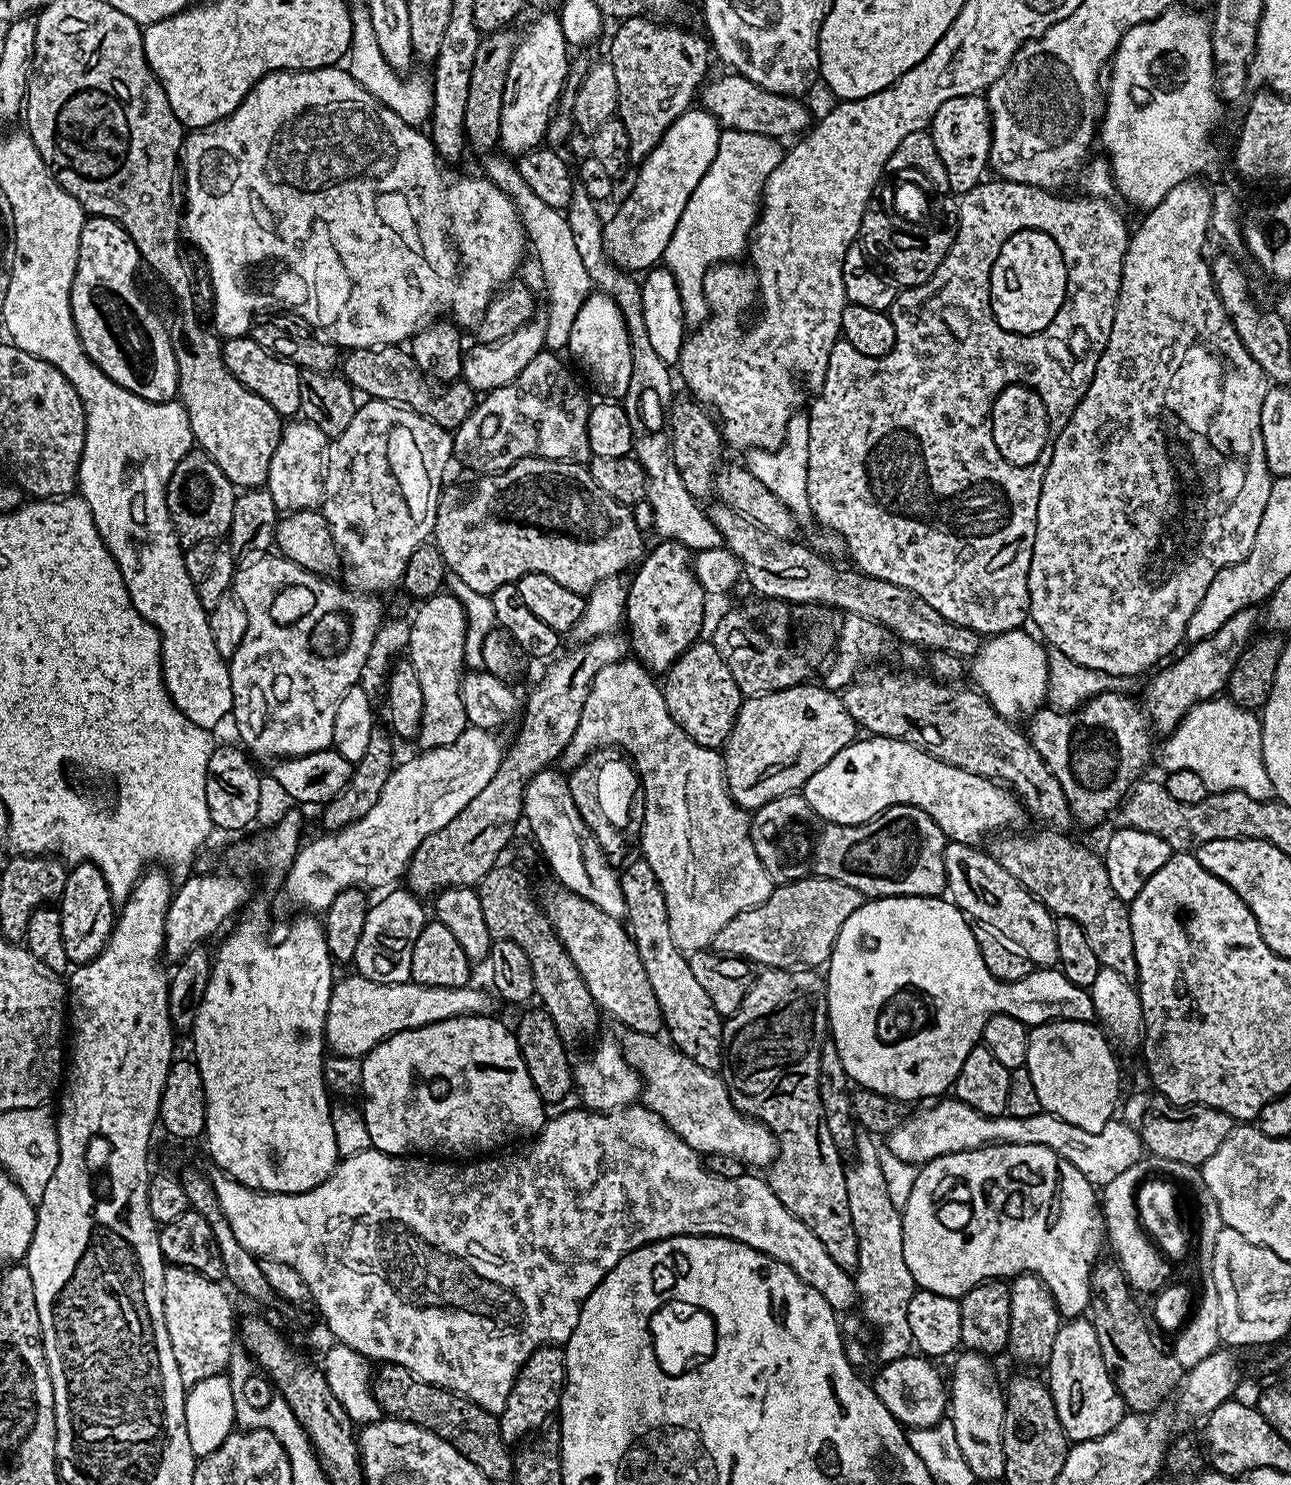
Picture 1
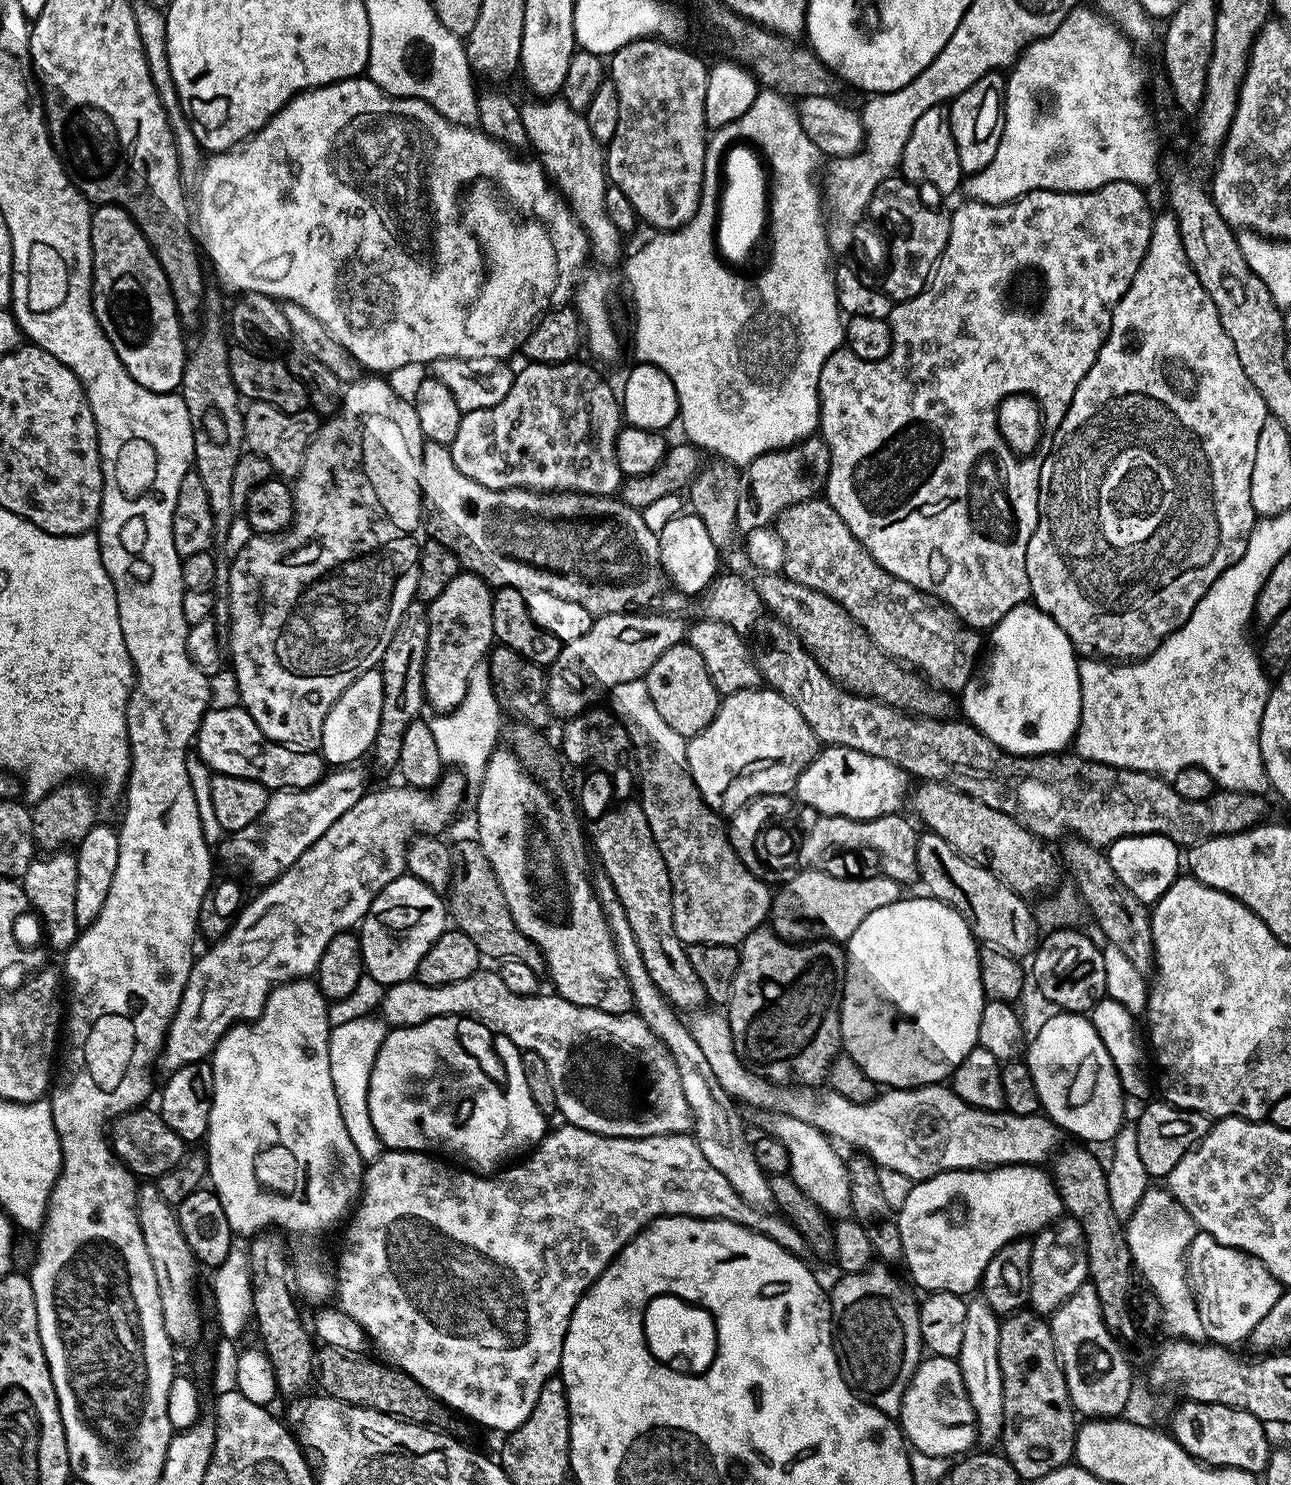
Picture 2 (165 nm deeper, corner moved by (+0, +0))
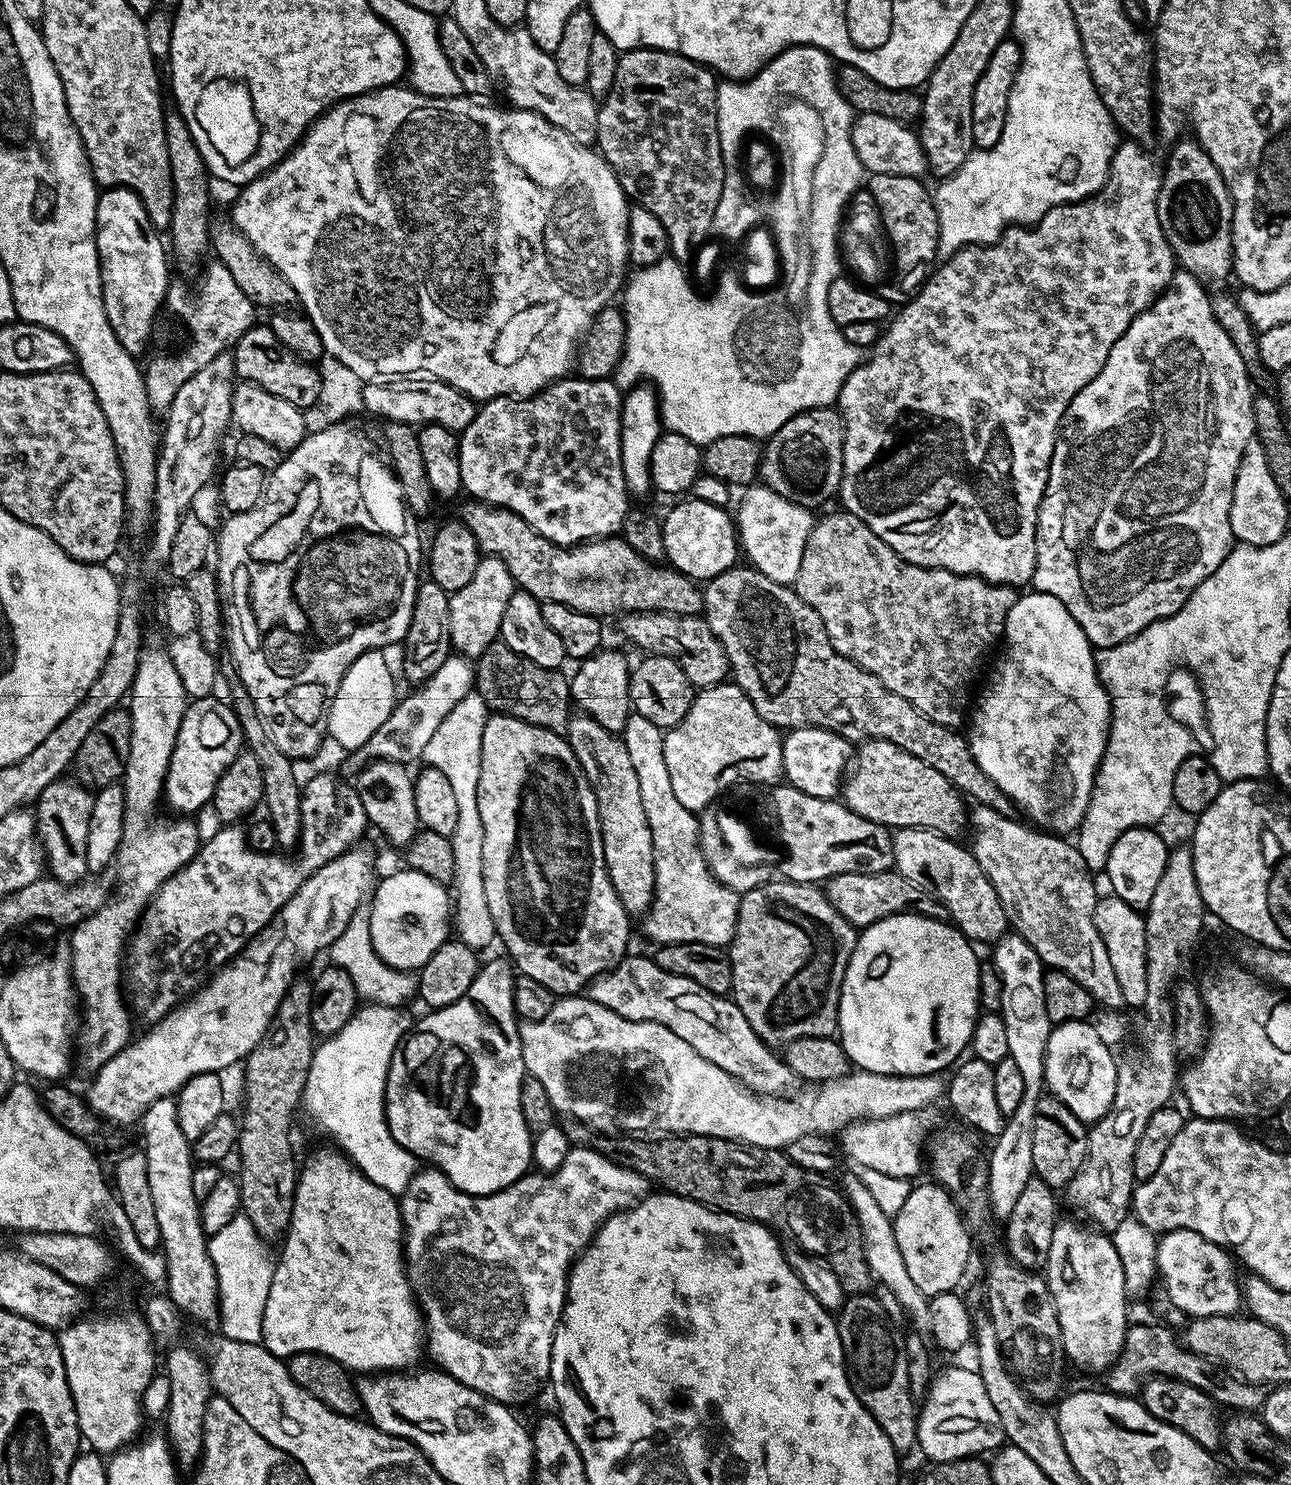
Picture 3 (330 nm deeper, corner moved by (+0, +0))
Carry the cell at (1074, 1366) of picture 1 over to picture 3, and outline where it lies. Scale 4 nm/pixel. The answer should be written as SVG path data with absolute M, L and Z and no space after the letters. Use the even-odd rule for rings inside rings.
M1057 1219L1056 1229L1054 1230L1054 1239L1050 1241L1050 1258L1046 1269L1046 1279L1048 1281L1048 1289L1054 1298L1054 1306L1056 1307L1056 1317L1058 1318L1058 1326L1060 1327L1060 1342L1064 1346L1064 1355L1069 1361L1072 1360L1082 1368L1086 1368L1090 1372L1107 1373L1108 1369L1119 1357L1120 1351L1123 1349L1123 1342L1126 1338L1127 1330L1130 1325L1128 1319L1128 1303L1130 1297L1126 1290L1126 1281L1122 1275L1122 1261L1118 1258L1118 1250L1114 1250L1111 1235L1105 1234L1095 1227L1089 1226L1087 1223L1076 1220Z

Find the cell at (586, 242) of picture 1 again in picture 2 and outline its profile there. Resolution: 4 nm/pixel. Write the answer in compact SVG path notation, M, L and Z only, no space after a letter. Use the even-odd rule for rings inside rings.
M528 98L528 101L520 104L520 118L531 149L536 150L539 163L568 202L573 219L586 233L589 245L592 244L595 258L600 262L614 262L617 259L618 262L621 259L622 233L606 212L606 150L603 143L594 138L584 114L571 108L562 98Z

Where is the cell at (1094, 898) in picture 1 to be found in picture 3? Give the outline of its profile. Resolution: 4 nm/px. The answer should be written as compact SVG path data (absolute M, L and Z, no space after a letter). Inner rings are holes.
M865 740L855 749L854 763L842 784L842 802L854 814L862 818L870 818L870 822L885 824L890 830L897 828L928 828L949 838L959 837L959 832L969 827L970 812L964 809L965 797L934 766L922 762L922 758L914 758L906 750L894 746L894 742L885 740Z

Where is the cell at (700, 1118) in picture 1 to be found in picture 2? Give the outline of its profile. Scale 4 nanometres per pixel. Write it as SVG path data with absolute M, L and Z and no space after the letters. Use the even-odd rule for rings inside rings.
M772 1114L767 1117L767 1135L772 1136L786 1148L789 1155L787 1175L814 1201L830 1218L848 1218L851 1210L851 1182L845 1157L836 1153L837 1145L822 1130L802 1122L798 1118Z

